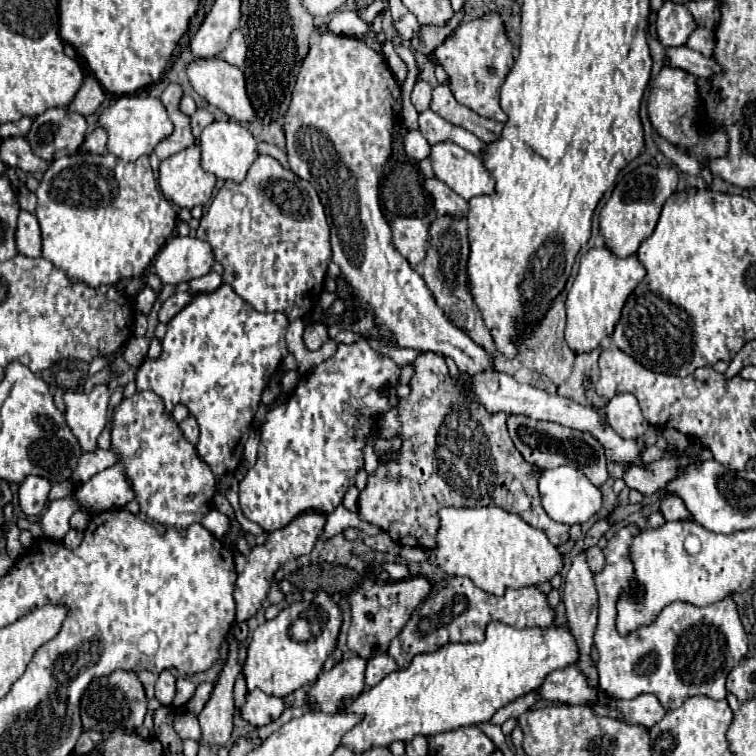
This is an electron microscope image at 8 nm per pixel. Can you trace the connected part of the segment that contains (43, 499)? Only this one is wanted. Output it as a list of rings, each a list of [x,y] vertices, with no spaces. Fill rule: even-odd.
[[[27,476],[21,486],[19,486],[19,504],[21,510],[29,516],[37,516],[45,504],[47,504],[47,494],[51,490],[51,482],[41,476]]]

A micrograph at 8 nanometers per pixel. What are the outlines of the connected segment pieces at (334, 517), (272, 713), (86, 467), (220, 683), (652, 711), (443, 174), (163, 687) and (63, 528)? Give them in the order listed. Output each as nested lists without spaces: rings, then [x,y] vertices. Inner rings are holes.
[[[339,504],[339,506],[327,516],[327,526],[325,526],[325,530],[323,530],[323,538],[331,538],[331,536],[335,536],[335,534],[341,534],[341,532],[343,532],[345,528],[349,528],[349,526],[359,528],[359,530],[363,530],[363,532],[369,534],[369,536],[375,536],[375,534],[381,532],[381,530],[375,528],[375,526],[367,526],[367,522],[359,522],[359,514],[357,514],[357,512],[351,512],[351,510],[347,510],[343,504]]]
[[[255,688],[253,692],[245,694],[245,702],[237,712],[239,718],[249,722],[251,726],[267,726],[275,718],[279,718],[285,710],[285,702],[277,696],[269,696]]]
[[[93,450],[93,452],[83,452],[79,456],[77,468],[71,474],[71,482],[75,486],[79,486],[79,482],[87,482],[87,478],[91,478],[93,474],[113,466],[117,462],[115,454],[111,454],[111,450]]]
[[[229,634],[229,644],[231,644],[229,662],[219,674],[219,680],[215,684],[215,690],[207,706],[199,712],[203,740],[209,746],[225,746],[231,740],[231,728],[233,728],[233,716],[235,716],[233,684],[241,668],[237,664],[237,642],[231,640],[231,634]]]
[[[639,694],[633,700],[617,700],[615,708],[623,714],[627,724],[641,724],[645,728],[655,726],[667,712],[659,706],[659,700],[653,694]]]
[[[453,142],[433,144],[429,160],[433,164],[433,174],[465,200],[491,194],[495,186],[491,174],[483,170],[483,162]]]
[[[171,672],[159,674],[159,680],[155,684],[155,698],[165,706],[169,706],[173,702],[173,698],[175,698],[175,676]]]
[[[71,498],[51,502],[47,512],[41,518],[41,526],[43,526],[45,536],[49,536],[53,540],[61,540],[69,530],[71,514],[77,510],[79,510],[79,506],[75,506],[75,502],[71,502]]]

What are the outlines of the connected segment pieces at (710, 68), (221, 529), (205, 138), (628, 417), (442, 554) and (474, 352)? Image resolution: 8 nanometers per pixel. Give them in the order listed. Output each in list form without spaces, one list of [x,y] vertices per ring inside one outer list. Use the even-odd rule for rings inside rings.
[[[679,46],[679,48],[665,48],[665,64],[673,66],[673,68],[681,68],[697,78],[707,78],[711,74],[719,74],[719,64],[711,58],[705,58],[703,54],[687,48],[687,46]]]
[[[213,508],[201,522],[207,530],[211,530],[211,534],[215,534],[217,538],[223,538],[225,530],[229,528],[229,518],[225,514],[221,514],[217,508]]]
[[[235,120],[209,124],[201,132],[199,148],[201,148],[201,168],[215,174],[219,180],[233,180],[233,182],[241,182],[245,178],[249,166],[259,156],[255,138],[251,136],[251,132],[245,126],[241,126]]]
[[[617,394],[607,402],[607,424],[625,440],[637,440],[649,428],[633,394]]]
[[[497,506],[485,508],[441,508],[437,546],[427,548],[427,562],[449,576],[465,576],[475,586],[493,596],[503,596],[505,588],[543,584],[561,570],[561,554],[547,540],[543,530],[525,524],[517,514]]]
[[[331,32],[319,34],[319,38],[311,42],[309,54],[303,60],[291,106],[285,118],[289,166],[295,174],[299,174],[299,178],[307,178],[315,186],[315,190],[319,190],[319,198],[331,224],[329,242],[333,250],[333,262],[341,268],[357,300],[371,306],[375,324],[391,334],[391,344],[395,348],[439,352],[455,360],[461,374],[493,370],[491,356],[481,346],[477,346],[465,332],[447,322],[443,310],[439,310],[421,274],[409,266],[409,262],[395,250],[395,246],[391,246],[391,228],[383,218],[379,206],[379,176],[383,164],[391,154],[391,128],[399,110],[401,86],[387,66],[383,54],[371,50],[365,42],[357,38],[337,36]]]

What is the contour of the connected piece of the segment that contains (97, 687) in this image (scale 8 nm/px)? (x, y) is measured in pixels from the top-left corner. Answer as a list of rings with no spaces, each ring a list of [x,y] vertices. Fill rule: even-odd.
[[[115,670],[111,676],[93,680],[81,698],[83,730],[115,730],[123,726],[141,726],[145,712],[147,712],[145,690],[137,674],[127,670]]]

